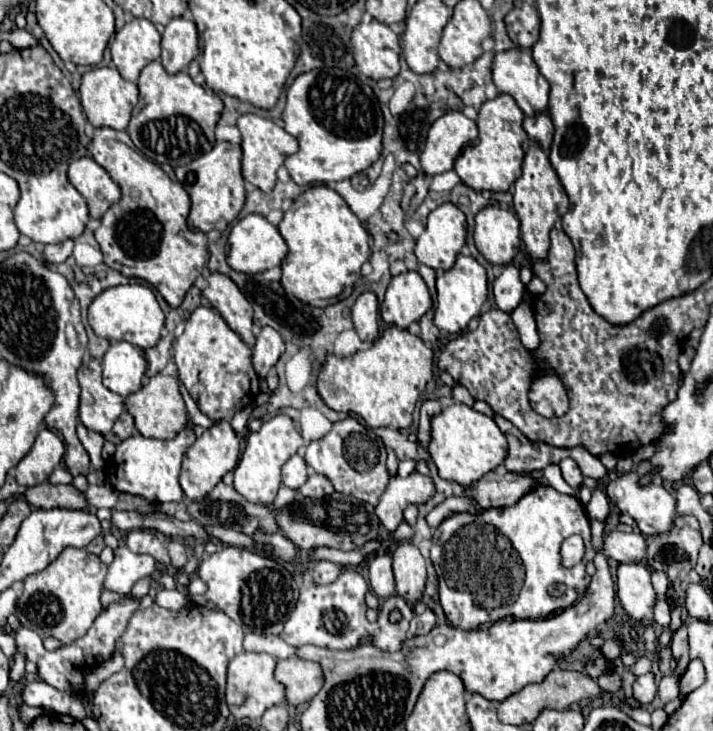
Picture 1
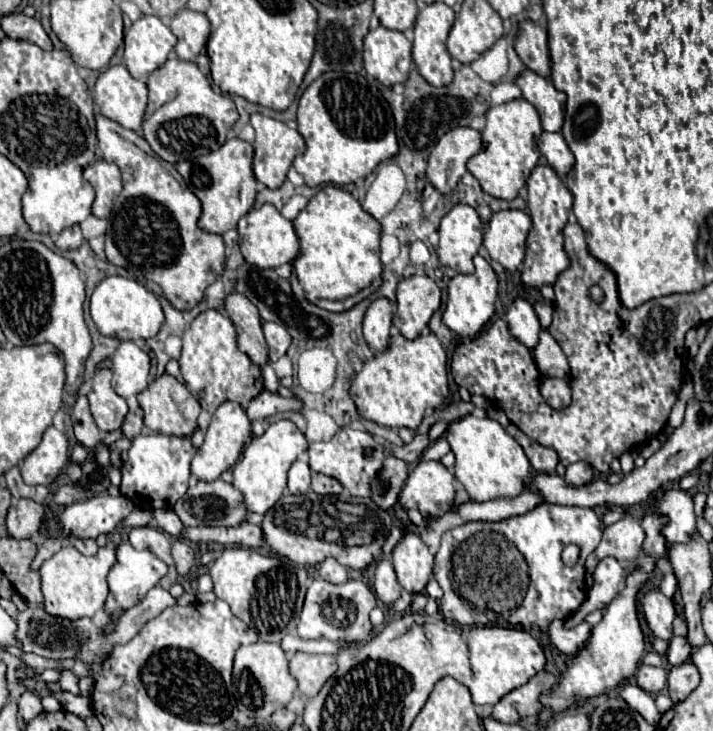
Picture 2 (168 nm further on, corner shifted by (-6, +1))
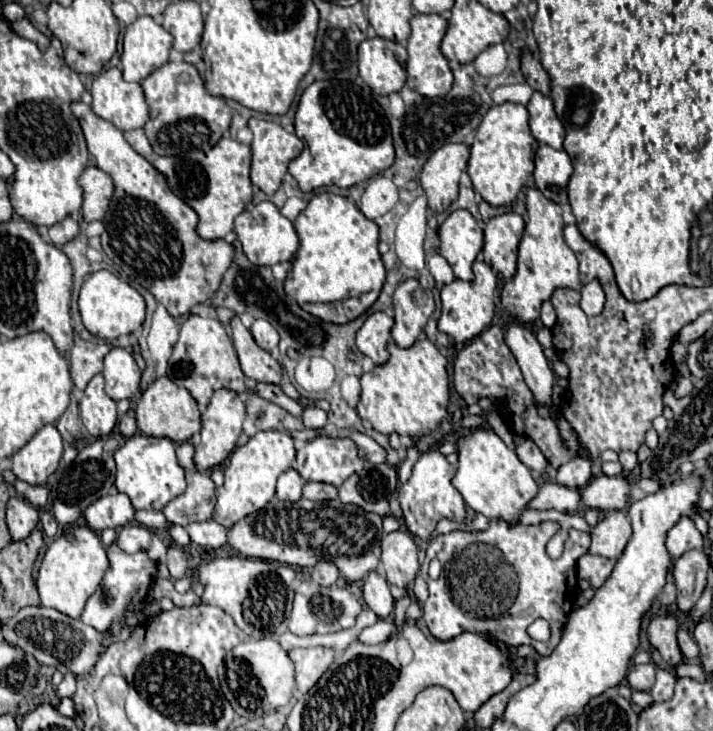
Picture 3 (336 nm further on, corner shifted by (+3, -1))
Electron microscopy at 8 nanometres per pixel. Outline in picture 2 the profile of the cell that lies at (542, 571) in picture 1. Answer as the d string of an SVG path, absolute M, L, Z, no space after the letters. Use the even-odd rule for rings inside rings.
M541 503L533 511L527 511L525 515L515 515L503 521L495 523L485 523L485 521L469 521L459 527L453 527L443 533L441 547L435 555L435 567L447 569L441 577L435 577L435 581L443 589L443 599L439 603L439 609L445 619L455 621L459 625L471 625L471 605L455 593L455 585L451 585L451 553L471 537L471 533L479 533L479 529L495 529L495 533L503 533L507 541L515 541L515 549L527 557L527 565L531 565L531 589L527 589L527 597L523 597L523 605L515 609L515 613L505 613L503 617L475 617L475 625L491 625L495 621L505 621L507 625L515 627L541 627L547 629L553 619L569 617L575 613L581 603L587 597L587 587L585 587L585 559L589 553L593 553L601 541L601 521L593 509L583 509L583 507L561 507L561 505L549 505ZM567 543L577 543L581 549L579 561L575 567L565 567L561 561L561 551Z

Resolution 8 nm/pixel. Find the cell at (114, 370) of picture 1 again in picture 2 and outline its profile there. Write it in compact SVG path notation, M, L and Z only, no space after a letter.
M121 341L111 359L113 389L125 399L145 391L149 381L149 369L151 369L149 355L133 341Z

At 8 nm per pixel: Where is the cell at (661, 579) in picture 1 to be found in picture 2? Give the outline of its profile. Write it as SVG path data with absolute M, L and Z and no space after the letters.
M665 563L665 567L663 567L663 579L661 579L661 585L659 585L659 587L661 587L661 591L663 591L667 597L673 597L675 589L677 589L677 579L675 579L669 563Z

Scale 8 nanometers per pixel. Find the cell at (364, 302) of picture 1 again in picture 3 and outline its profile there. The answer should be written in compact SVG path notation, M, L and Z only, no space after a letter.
M374 313L366 319L366 323L360 327L356 335L356 347L362 351L362 355L370 357L376 365L386 363L388 359L388 339L390 329L394 327L394 319L386 313Z

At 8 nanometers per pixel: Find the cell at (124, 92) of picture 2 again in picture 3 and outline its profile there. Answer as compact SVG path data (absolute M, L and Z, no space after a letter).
M108 67L106 71L102 71L90 89L94 101L92 101L92 109L98 117L114 123L118 129L128 131L128 129L136 129L136 127L144 127L146 119L150 119L150 111L148 111L148 103L142 91L140 83L128 83L122 77L122 71L116 67Z

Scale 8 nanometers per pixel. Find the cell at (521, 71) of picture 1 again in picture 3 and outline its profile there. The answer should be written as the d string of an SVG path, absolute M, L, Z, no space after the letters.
M536 91L528 103L528 113L530 113L530 131L534 139L542 145L564 149L566 131L554 113L552 99Z

